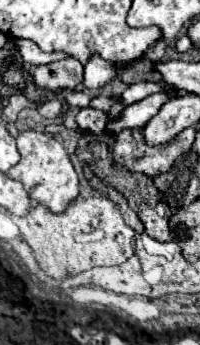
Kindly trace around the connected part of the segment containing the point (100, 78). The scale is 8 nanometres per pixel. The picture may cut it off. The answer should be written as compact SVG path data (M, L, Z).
M93 54L85 64L85 80L83 86L89 90L103 88L107 82L111 82L117 76L115 64L103 60L99 54Z

